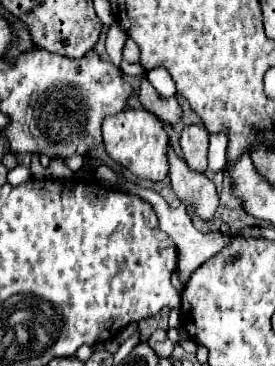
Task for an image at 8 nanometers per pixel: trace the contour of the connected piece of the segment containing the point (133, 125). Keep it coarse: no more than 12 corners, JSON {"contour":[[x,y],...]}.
{"contour":[[124,109],[102,125],[106,153],[136,177],[168,175],[156,115]]}

